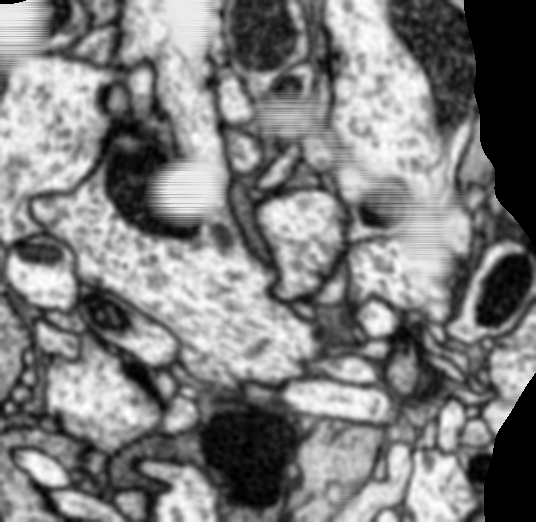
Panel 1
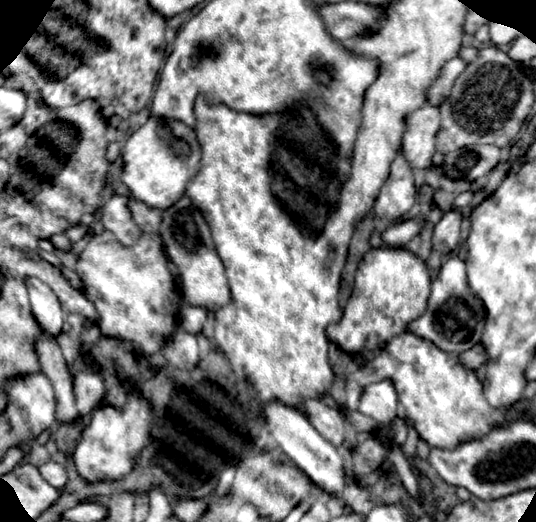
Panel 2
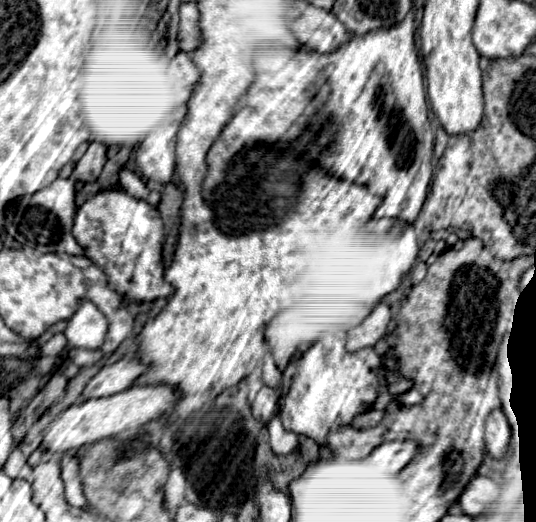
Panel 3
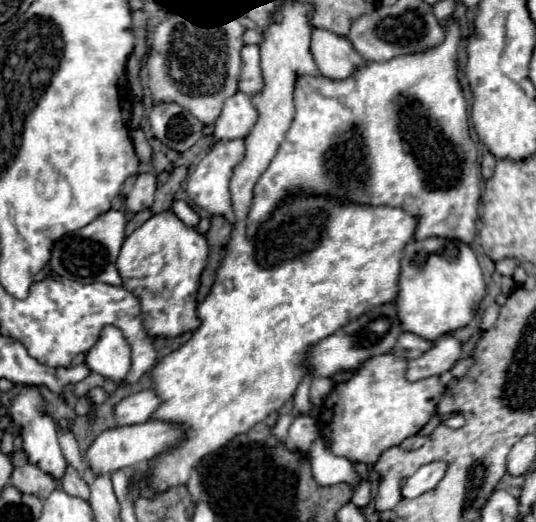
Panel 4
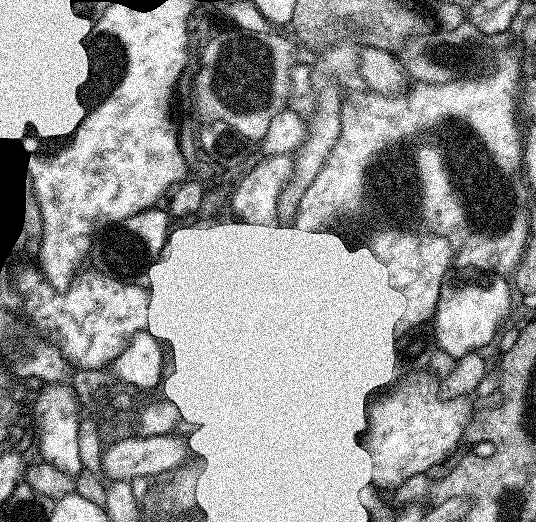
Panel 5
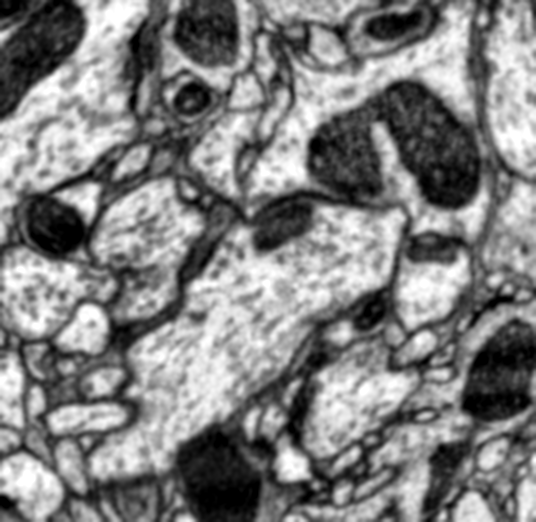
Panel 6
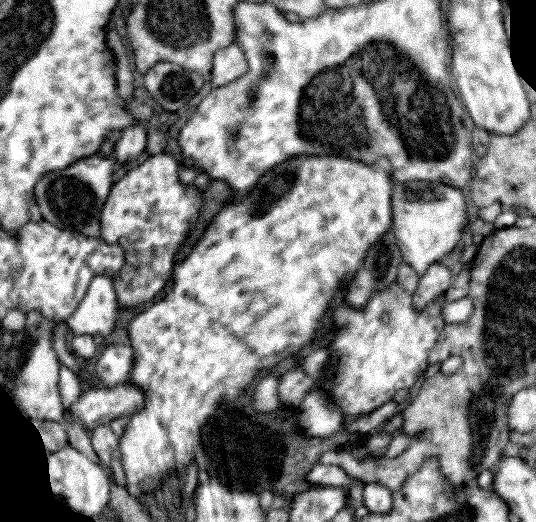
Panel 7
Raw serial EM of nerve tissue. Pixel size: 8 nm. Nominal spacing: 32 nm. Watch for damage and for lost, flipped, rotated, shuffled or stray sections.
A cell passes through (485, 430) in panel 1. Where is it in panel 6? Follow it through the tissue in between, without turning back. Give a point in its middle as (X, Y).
(5, 441)

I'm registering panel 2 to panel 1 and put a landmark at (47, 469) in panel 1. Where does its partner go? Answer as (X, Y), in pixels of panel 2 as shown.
(47, 305)

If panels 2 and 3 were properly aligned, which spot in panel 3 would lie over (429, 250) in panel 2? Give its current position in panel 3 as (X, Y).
(97, 185)

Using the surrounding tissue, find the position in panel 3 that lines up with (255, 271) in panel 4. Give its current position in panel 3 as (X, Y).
(219, 239)

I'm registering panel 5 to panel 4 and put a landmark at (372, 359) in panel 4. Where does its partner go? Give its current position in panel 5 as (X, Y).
(408, 379)

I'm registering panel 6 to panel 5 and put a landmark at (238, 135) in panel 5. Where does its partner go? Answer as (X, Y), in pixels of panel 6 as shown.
(202, 87)

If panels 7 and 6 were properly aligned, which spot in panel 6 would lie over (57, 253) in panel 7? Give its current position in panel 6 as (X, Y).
(37, 278)

